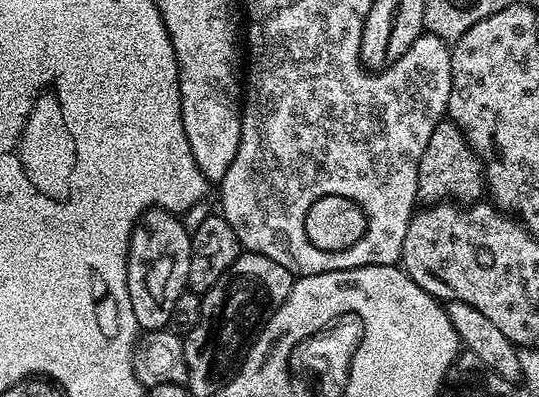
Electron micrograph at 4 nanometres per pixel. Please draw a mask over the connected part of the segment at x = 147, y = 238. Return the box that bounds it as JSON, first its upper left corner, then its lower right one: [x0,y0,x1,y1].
[127,209,191,332]

